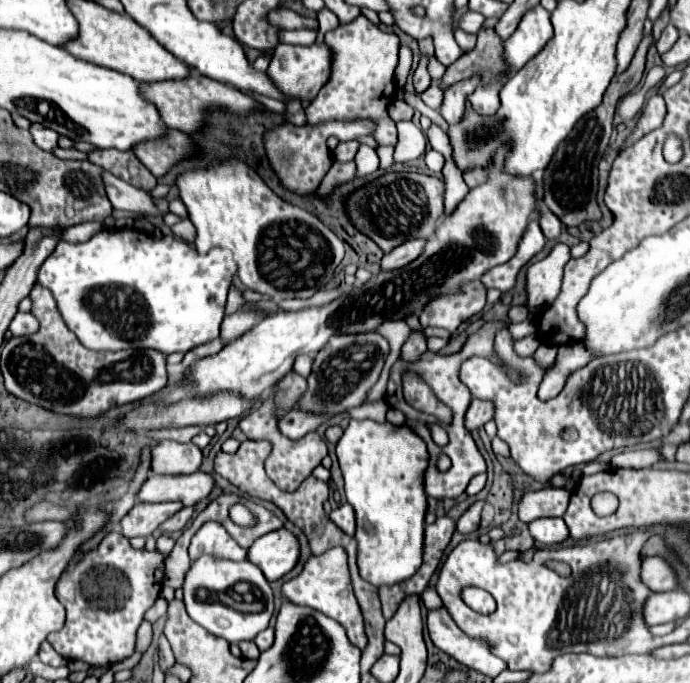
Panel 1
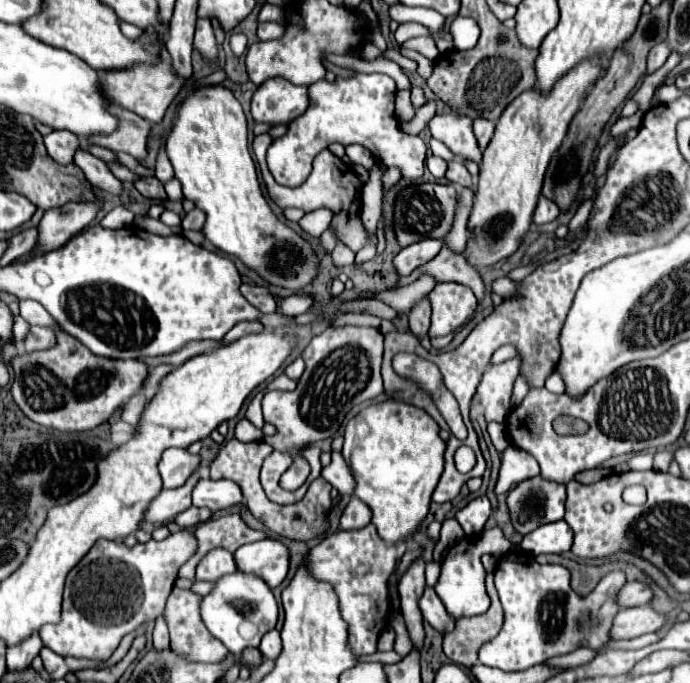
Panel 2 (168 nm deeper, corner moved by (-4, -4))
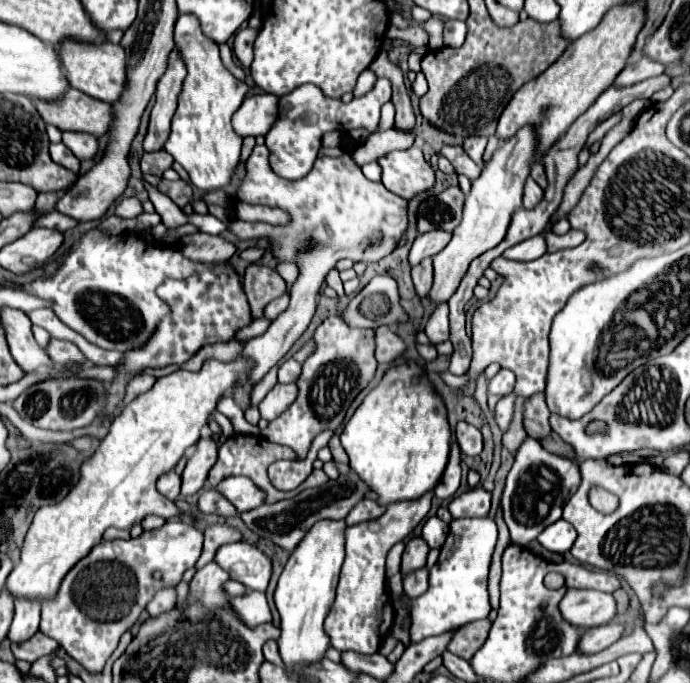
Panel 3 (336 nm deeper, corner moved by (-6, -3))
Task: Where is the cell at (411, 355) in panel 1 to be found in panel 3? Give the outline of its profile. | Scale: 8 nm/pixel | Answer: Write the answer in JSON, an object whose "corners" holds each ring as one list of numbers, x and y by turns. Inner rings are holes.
{"corners":[[424,260,420,262,420,266,412,268,412,282,416,288,416,294,420,298,426,298,430,288,432,288,432,260]]}

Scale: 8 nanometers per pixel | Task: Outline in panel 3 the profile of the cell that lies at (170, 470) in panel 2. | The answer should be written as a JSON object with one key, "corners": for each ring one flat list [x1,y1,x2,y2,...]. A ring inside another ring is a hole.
{"corners":[[172,468,168,472,164,472,160,478,158,478,158,490,162,496,170,498,170,500,176,500,178,494,180,494,180,484,182,484,182,476]]}

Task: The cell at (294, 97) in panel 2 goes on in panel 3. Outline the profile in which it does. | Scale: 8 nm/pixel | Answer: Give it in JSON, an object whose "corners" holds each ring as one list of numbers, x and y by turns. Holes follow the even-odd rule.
{"corners":[[258,94,242,102,232,116,232,126,240,136,266,136,280,112,280,96]]}

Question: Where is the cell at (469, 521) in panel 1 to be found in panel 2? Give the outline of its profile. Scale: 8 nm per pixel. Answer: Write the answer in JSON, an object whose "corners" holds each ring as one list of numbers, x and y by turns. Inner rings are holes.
{"corners":[[482,495,478,499,472,499,464,509,460,509,456,513,456,519,462,525,464,533,472,537,472,535,478,535,484,529,484,523,488,521,490,513,492,513,492,505,490,505,488,497]]}

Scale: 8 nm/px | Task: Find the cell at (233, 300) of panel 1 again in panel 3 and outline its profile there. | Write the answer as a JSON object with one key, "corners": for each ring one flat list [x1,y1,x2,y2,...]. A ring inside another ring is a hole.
{"corners":[[250,264,242,278,242,288,248,298,252,316,258,318,266,304,286,292,286,282,274,270,260,264]]}

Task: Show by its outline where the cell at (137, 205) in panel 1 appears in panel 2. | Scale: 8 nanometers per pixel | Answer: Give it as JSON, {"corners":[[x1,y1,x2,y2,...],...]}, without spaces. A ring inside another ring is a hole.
{"corners":[[78,147,78,149,76,149,76,155,74,155,74,163,84,171,86,179,88,179,92,185,96,185,96,187,100,187,100,189,104,189,104,191,108,191,108,193,120,195,122,183,112,175,110,167,108,167,102,159,98,159,98,157,94,157,90,151]]}

